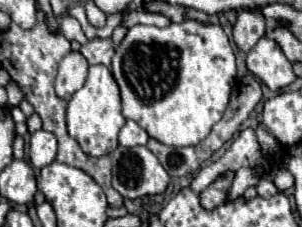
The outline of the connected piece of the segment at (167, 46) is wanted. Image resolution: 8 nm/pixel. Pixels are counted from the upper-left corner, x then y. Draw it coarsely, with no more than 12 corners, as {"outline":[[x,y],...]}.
{"outline":[[221,25],[131,27],[123,117],[197,145],[237,81]]}

